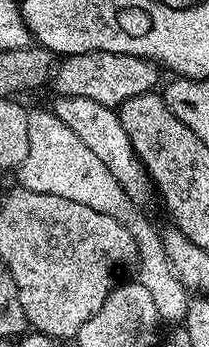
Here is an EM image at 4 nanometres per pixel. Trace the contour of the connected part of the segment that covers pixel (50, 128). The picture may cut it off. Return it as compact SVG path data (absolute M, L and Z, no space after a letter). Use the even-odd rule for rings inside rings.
M52 110L29 111L27 117L27 137L30 143L27 145L27 157L21 162L21 166L16 168L16 182L20 186L31 189L35 193L51 193L55 197L67 197L67 201L79 201L79 205L91 205L91 209L99 209L99 213L116 215L117 220L126 227L128 231L139 233L137 239L137 253L139 264L141 263L141 274L139 280L144 288L152 294L158 313L162 320L169 325L184 324L185 314L189 308L191 292L188 287L179 281L179 277L173 272L173 266L169 264L167 253L161 244L162 232L156 231L149 224L149 219L144 215L144 210L138 209L127 197L127 193L115 181L113 174L55 117Z

